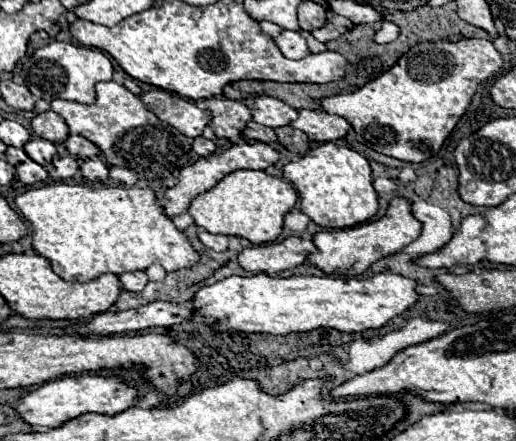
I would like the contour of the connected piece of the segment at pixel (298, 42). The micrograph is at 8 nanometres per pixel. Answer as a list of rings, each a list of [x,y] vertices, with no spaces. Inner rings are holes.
[[[283,30],[283,34],[279,38],[275,38],[275,42],[281,48],[283,56],[287,56],[291,60],[301,60],[303,56],[309,56],[311,54],[311,50],[307,46],[307,40],[299,32]]]

